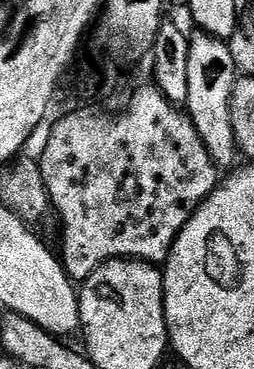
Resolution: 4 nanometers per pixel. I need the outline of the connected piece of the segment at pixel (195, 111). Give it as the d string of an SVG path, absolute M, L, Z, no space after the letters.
M196 33L195 36L193 34L188 44L190 45L190 89L188 90L186 114L192 118L192 123L198 129L198 137L202 137L202 145L206 145L217 168L235 168L238 150L230 113L230 99L238 78L237 56L225 40L215 39L212 35Z

